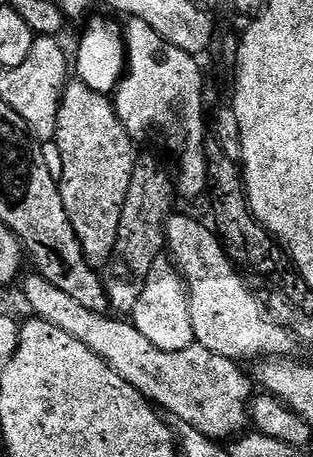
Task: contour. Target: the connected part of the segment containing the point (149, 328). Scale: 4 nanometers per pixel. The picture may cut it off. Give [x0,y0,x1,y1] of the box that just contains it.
[129,256,195,351]

